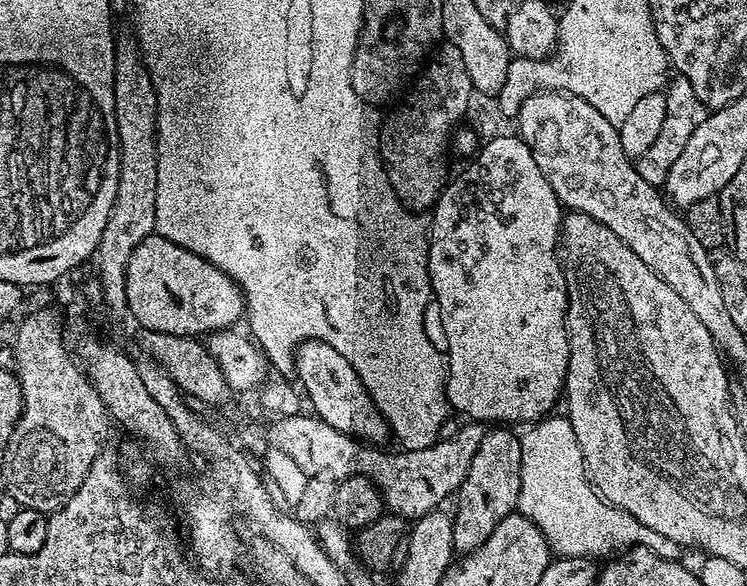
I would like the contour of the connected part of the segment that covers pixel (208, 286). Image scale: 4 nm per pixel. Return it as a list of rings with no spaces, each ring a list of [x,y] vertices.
[[[153,234],[148,236],[130,254],[125,266],[125,298],[127,311],[141,324],[141,329],[162,334],[178,334],[179,336],[201,337],[209,332],[217,332],[220,328],[232,328],[241,323],[245,315],[244,294],[240,287],[218,266],[214,266],[206,258],[178,246],[167,240],[165,236]]]

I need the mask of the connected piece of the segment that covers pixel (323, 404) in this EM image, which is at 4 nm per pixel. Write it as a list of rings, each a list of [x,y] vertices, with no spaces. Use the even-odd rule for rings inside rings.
[[[301,340],[294,349],[295,360],[297,376],[295,376],[295,379],[298,381],[307,403],[308,400],[312,403],[311,411],[315,415],[330,426],[334,426],[334,430],[344,432],[348,436],[357,437],[364,442],[371,442],[376,446],[383,445],[385,443],[383,440],[389,439],[390,425],[388,421],[373,404],[372,396],[369,395],[364,383],[358,378],[354,366],[350,366],[350,362],[346,362],[346,358],[342,358],[342,354],[338,354],[338,350],[334,350],[334,346],[330,346],[322,340]]]

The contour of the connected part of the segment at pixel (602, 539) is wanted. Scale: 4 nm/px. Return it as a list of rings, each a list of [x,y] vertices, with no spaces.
[[[556,415],[535,421],[529,427],[532,429],[520,436],[522,486],[516,503],[519,515],[528,517],[538,530],[542,530],[549,549],[560,558],[597,558],[615,548],[631,550],[643,546],[667,560],[680,560],[681,545],[658,534],[658,530],[650,530],[650,526],[642,526],[634,514],[609,504],[592,487],[574,426],[567,415]]]

